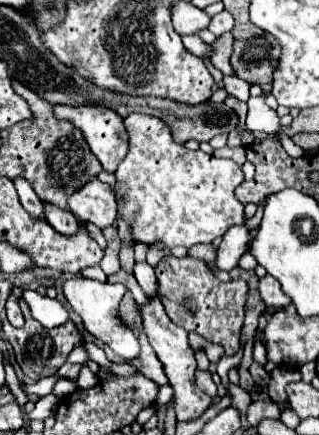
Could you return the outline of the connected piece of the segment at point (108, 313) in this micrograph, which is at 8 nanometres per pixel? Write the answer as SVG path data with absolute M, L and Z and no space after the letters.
M69 278L63 284L63 292L65 292L65 298L69 300L69 304L73 306L73 310L83 318L83 326L87 332L91 332L93 336L97 336L99 340L109 344L113 348L113 352L117 352L121 358L135 358L139 354L137 338L117 318L119 302L121 302L123 294L127 292L127 288L123 284L109 284L109 282L101 284L97 280L89 280L89 278Z

